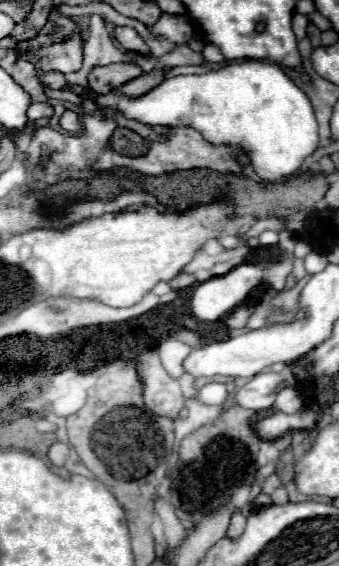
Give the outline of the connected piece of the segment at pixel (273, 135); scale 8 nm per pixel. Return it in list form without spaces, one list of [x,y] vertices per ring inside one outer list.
[[[237,61],[226,63],[220,69],[214,69],[206,75],[180,75],[172,79],[164,79],[158,87],[144,93],[142,97],[128,97],[120,91],[110,91],[106,95],[94,95],[96,115],[104,119],[114,119],[122,115],[126,119],[140,121],[144,125],[166,125],[178,127],[188,125],[204,135],[206,141],[214,145],[236,145],[244,151],[250,151],[248,159],[254,165],[256,173],[264,181],[280,181],[284,177],[294,175],[306,157],[310,157],[318,147],[318,121],[314,117],[314,109],[306,93],[282,71],[280,65],[270,61]]]

